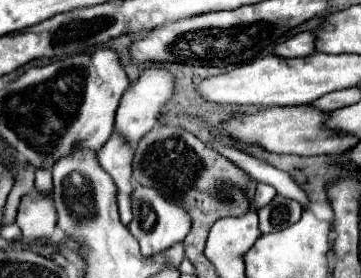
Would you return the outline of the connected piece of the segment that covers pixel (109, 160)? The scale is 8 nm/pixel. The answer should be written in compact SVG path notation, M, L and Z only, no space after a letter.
M113 130L113 136L103 144L103 148L99 150L97 158L101 168L113 178L113 182L117 184L117 202L119 202L119 214L121 214L121 222L125 226L129 226L131 222L131 190L133 190L133 182L131 182L131 158L133 158L135 148L125 142L125 138Z

